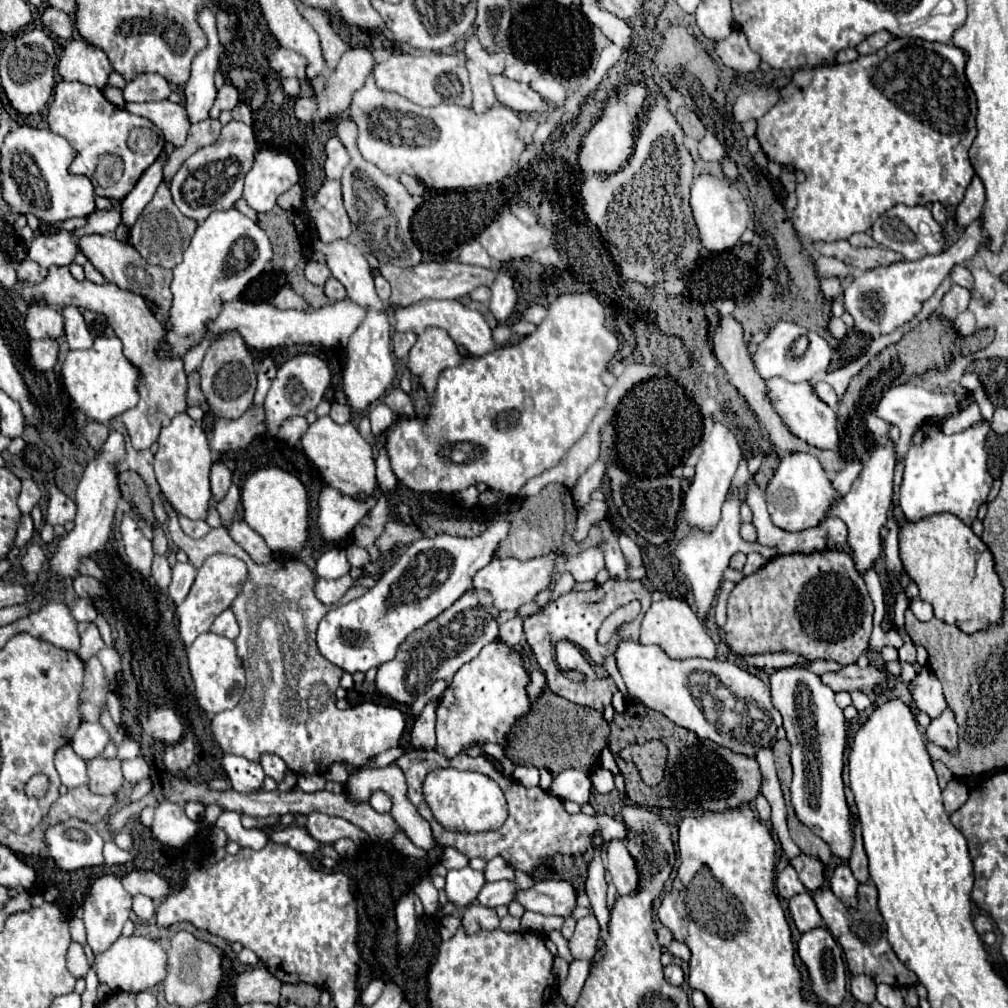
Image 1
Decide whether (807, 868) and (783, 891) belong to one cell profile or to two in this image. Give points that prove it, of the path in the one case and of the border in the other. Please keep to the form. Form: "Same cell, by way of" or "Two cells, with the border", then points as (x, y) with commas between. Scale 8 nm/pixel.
Two cells, with the border (790, 863), (796, 868), (800, 881), (802, 882), (802, 885), (804, 885), (804, 887), (807, 889), (807, 892)

